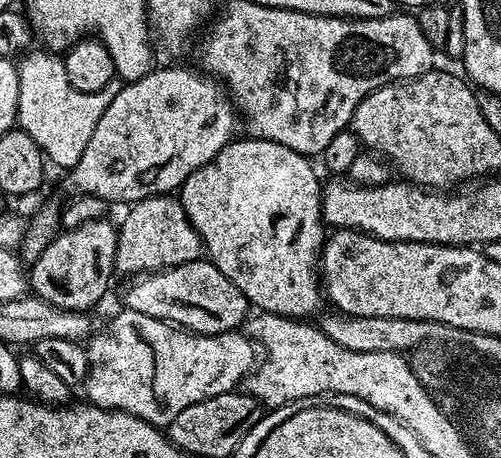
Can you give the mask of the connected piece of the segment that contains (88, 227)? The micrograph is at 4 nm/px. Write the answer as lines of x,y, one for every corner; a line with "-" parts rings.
107,217
95,218
86,224
82,224
73,230
64,230
57,233
52,239
52,243
38,256
36,262
30,266
30,290
35,297
46,300
58,308
67,310
91,311
91,306
96,306
104,298
104,293
108,290
108,285
114,279
116,269
116,245
118,236
116,235
117,227
108,223

